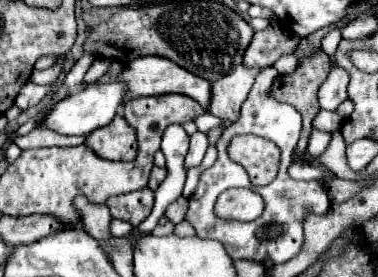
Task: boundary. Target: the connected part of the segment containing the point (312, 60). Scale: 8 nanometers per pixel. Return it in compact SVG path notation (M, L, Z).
M318 48L314 54L300 58L300 60L298 60L298 66L296 66L296 70L294 70L292 74L288 74L288 76L278 76L278 78L274 80L274 84L272 84L272 96L274 96L276 100L280 100L280 102L292 104L292 106L302 114L302 120L304 120L302 138L298 140L298 148L296 148L296 154L298 154L298 156L294 156L294 162L302 162L300 152L304 152L306 146L308 146L308 138L310 138L310 132L312 132L312 120L314 120L314 116L316 116L318 110L320 110L316 92L318 92L320 84L326 80L328 70L330 70L328 54L326 54L322 48Z

